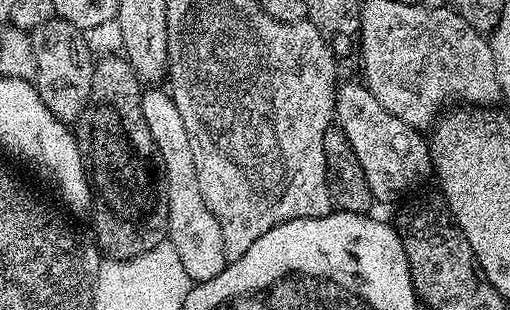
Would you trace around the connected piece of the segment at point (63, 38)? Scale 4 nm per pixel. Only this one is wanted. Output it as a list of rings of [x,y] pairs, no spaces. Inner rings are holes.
[[[49,19],[31,30],[32,50],[36,64],[34,87],[49,111],[59,121],[75,123],[86,107],[94,68],[94,56],[88,50],[87,36],[68,21]]]

